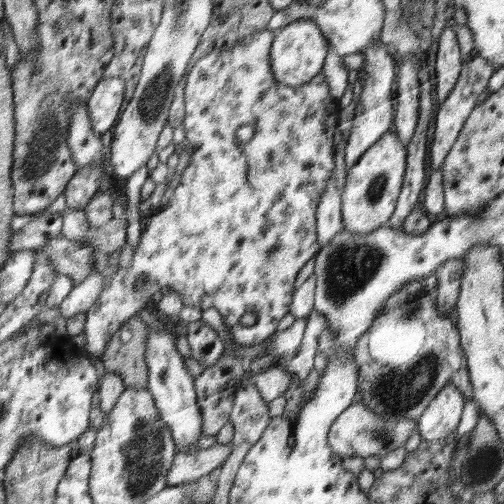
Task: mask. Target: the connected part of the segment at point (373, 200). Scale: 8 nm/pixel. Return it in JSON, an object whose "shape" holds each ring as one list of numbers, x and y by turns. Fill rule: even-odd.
{"shape":[[396,134,382,136,368,148,359,163,346,176,346,186,341,192,341,217,343,228,352,236,366,236,384,226,395,212,402,192,402,178,407,170,406,148,400,144]]}

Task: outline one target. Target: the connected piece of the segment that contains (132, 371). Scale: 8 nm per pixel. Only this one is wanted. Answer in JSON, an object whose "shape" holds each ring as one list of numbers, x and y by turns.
{"shape":[[133,316,112,336,102,356,102,369,119,372,126,389,147,386,150,378,146,363,146,324]]}

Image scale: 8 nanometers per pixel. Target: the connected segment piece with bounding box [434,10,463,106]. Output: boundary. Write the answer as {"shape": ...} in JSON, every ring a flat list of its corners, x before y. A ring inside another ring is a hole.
{"shape":[[452,10,447,15,447,23,440,35,437,59,434,62,437,74,436,98,438,100,436,100,436,106,442,105,446,101,446,97,453,91,463,67,461,50,455,31,457,24,452,17]]}

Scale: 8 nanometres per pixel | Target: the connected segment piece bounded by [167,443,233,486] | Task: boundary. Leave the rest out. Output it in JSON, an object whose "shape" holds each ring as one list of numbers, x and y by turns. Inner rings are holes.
{"shape":[[214,443,206,449,195,452,181,452,176,455,175,463,168,471,168,486,191,483,209,475,214,468,224,464,232,449,231,443]]}

